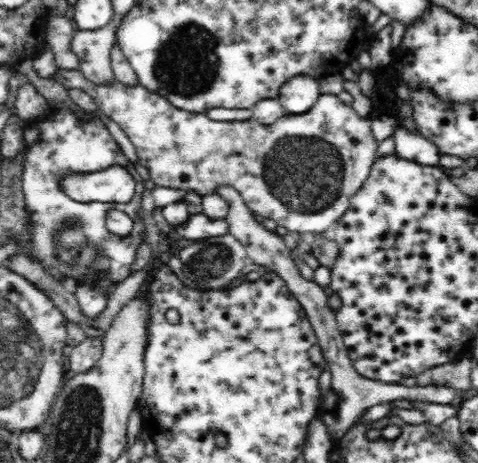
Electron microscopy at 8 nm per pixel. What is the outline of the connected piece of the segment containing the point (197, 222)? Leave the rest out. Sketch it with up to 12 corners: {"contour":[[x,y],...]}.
{"contour":[[204,213],[175,228],[184,240],[221,237],[228,221]]}

